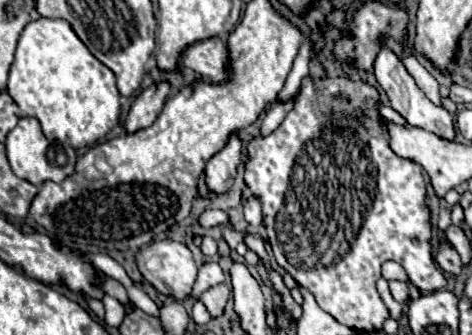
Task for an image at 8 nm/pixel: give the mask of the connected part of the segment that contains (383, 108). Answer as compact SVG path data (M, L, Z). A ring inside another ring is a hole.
M381 104L379 106L379 111L382 117L385 117L387 121L391 121L391 123L395 123L395 125L401 125L401 127L411 127L407 121L405 121L405 117L401 117L391 105Z

